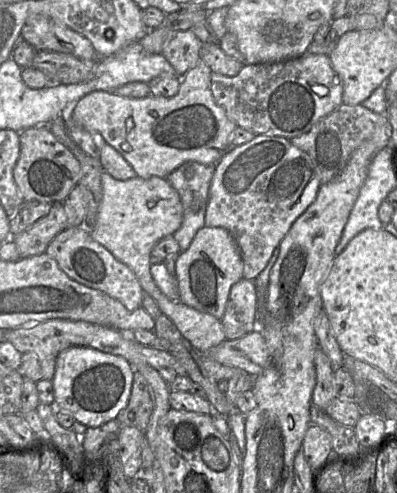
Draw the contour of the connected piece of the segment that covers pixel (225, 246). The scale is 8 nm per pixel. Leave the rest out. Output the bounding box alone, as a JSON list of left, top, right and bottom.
[175,227,243,320]

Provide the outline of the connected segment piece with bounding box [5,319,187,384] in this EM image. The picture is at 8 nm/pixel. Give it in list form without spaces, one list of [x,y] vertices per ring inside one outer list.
[[[50,319],[31,328],[16,328],[5,331],[5,340],[21,352],[33,352],[37,355],[42,368],[43,379],[52,380],[58,354],[72,346],[88,346],[102,352],[125,358],[132,366],[148,364],[157,370],[167,384],[171,384],[178,375],[187,375],[183,366],[168,351],[155,349],[137,342],[133,331],[118,331],[112,327],[93,324],[86,321]]]

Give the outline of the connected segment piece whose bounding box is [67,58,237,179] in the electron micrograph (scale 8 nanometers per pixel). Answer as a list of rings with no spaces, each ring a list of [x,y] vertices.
[[[200,58],[180,80],[180,87],[172,97],[154,96],[129,98],[115,92],[93,91],[74,103],[67,111],[67,118],[84,128],[102,136],[132,166],[137,176],[148,179],[153,176],[166,178],[182,164],[194,161],[204,165],[215,165],[232,148],[230,136],[237,125],[219,106],[211,92],[211,70]]]

